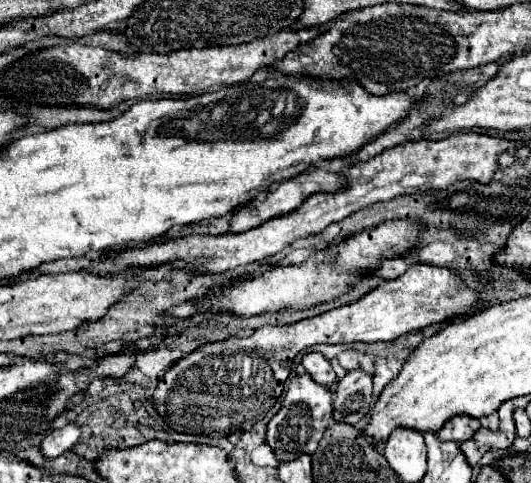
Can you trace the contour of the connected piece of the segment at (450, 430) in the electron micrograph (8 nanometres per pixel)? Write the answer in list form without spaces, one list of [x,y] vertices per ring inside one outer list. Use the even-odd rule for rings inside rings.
[[[459,416],[459,418],[451,418],[451,422],[447,422],[437,434],[439,438],[443,438],[445,442],[465,442],[467,438],[471,438],[471,434],[475,430],[479,430],[479,420],[475,418],[467,418],[467,416]]]

